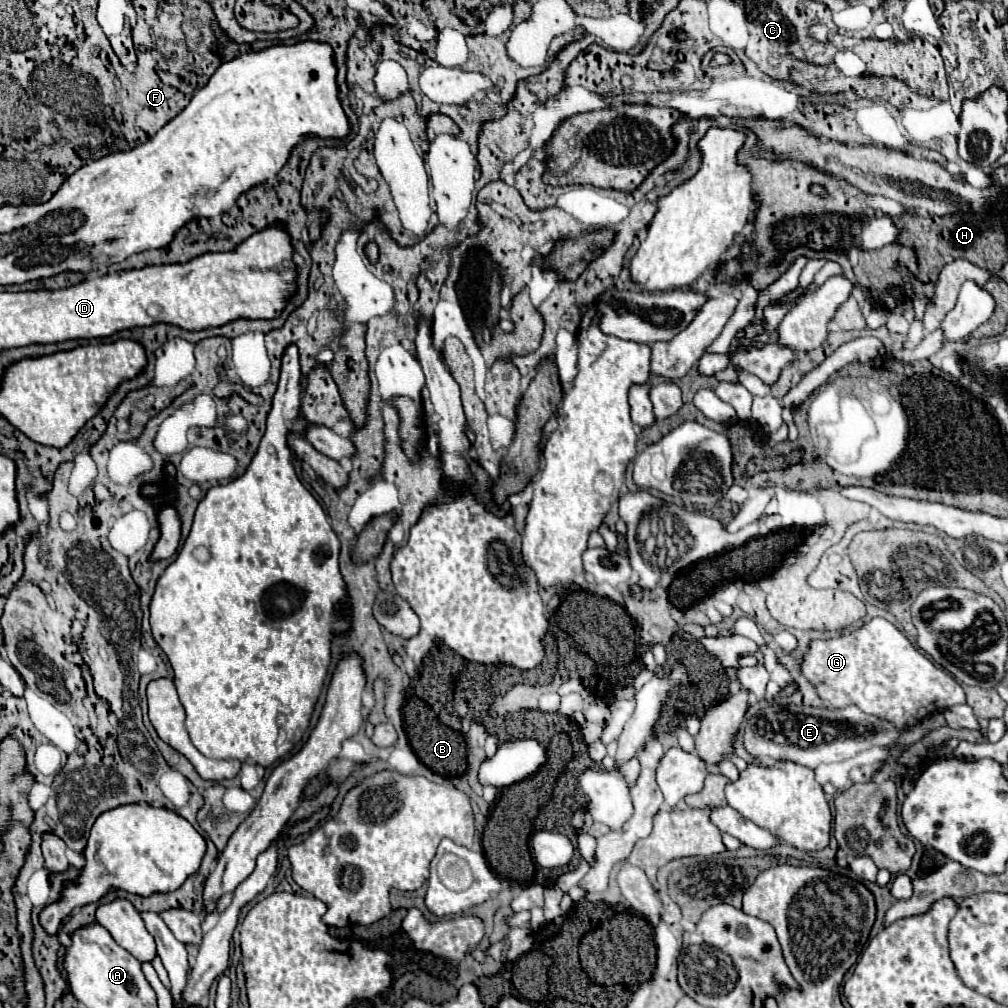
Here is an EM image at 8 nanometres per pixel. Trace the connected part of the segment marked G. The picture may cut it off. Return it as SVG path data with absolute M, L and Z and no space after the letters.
M874 617L862 627L832 639L810 641L798 667L816 687L824 705L858 705L862 711L894 723L898 729L910 729L926 715L946 711L966 699L964 689L948 671L936 667L902 631L882 617Z

